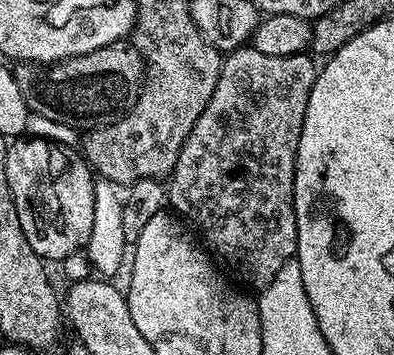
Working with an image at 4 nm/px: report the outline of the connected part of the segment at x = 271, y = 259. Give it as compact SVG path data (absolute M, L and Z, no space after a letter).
M252 44L228 51L221 63L215 92L211 92L203 116L195 120L195 128L191 128L167 182L168 205L173 205L172 209L190 227L198 226L200 237L210 247L217 246L216 257L221 257L247 285L256 288L269 286L279 268L294 261L297 252L293 193L303 116L307 116L307 100L319 69L318 63L312 60L308 53L266 56Z

